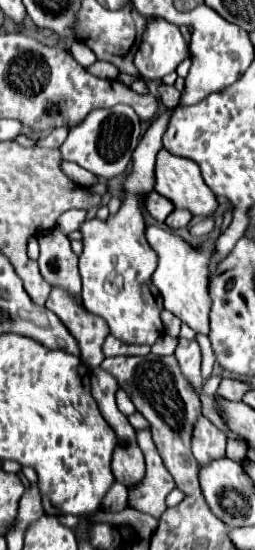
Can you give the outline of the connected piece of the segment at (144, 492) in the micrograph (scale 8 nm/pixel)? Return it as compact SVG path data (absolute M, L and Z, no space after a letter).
M152 429L136 431L138 447L142 449L146 457L146 475L128 495L128 505L132 509L138 509L142 513L152 515L154 519L160 519L160 515L166 511L166 495L176 487L172 475L164 467L162 457L158 455L158 449L152 439Z

